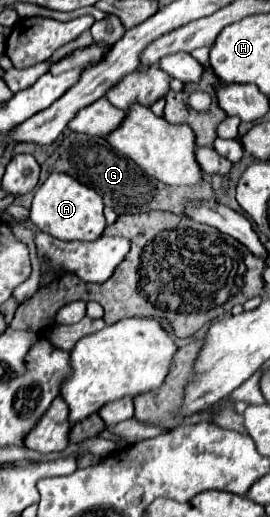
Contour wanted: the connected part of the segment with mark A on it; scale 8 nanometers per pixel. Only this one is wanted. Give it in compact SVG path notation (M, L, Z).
M52 172L48 176L48 180L36 190L36 194L32 198L32 208L30 208L30 220L40 232L46 232L46 234L66 240L66 242L98 240L106 228L102 198L92 188L88 188L88 186L80 184L78 180L74 180L72 176L60 174L60 172Z

